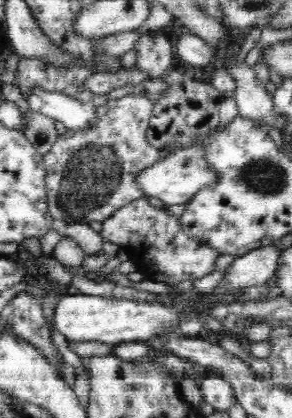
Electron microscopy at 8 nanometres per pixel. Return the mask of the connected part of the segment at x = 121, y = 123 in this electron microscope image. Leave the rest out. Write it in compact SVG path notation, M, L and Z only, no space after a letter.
M148 98L135 99L135 107L97 107L97 120L93 124L81 129L69 129L67 133L57 137L51 149L43 156L47 205L51 216L66 223L88 224L89 221L105 221L129 202L146 197L136 186L136 179L145 169L167 156L153 147L146 138L152 110L153 103Z

